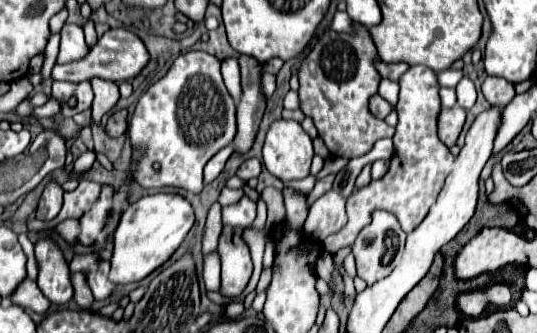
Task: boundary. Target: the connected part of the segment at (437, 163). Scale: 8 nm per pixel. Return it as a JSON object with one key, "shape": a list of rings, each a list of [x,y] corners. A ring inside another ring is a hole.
{"shape":[[[413,65],[399,79],[399,85],[399,103],[395,107],[399,123],[393,135],[395,153],[391,157],[389,171],[379,181],[371,181],[369,185],[355,189],[353,195],[347,199],[347,225],[343,231],[325,239],[325,247],[329,253],[337,253],[341,247],[351,245],[357,233],[371,221],[371,215],[377,209],[393,213],[399,219],[401,229],[405,233],[411,233],[423,221],[423,217],[427,217],[447,175],[453,169],[455,157],[437,135],[437,119],[441,111],[441,87],[437,81],[437,71],[427,65]]]}

